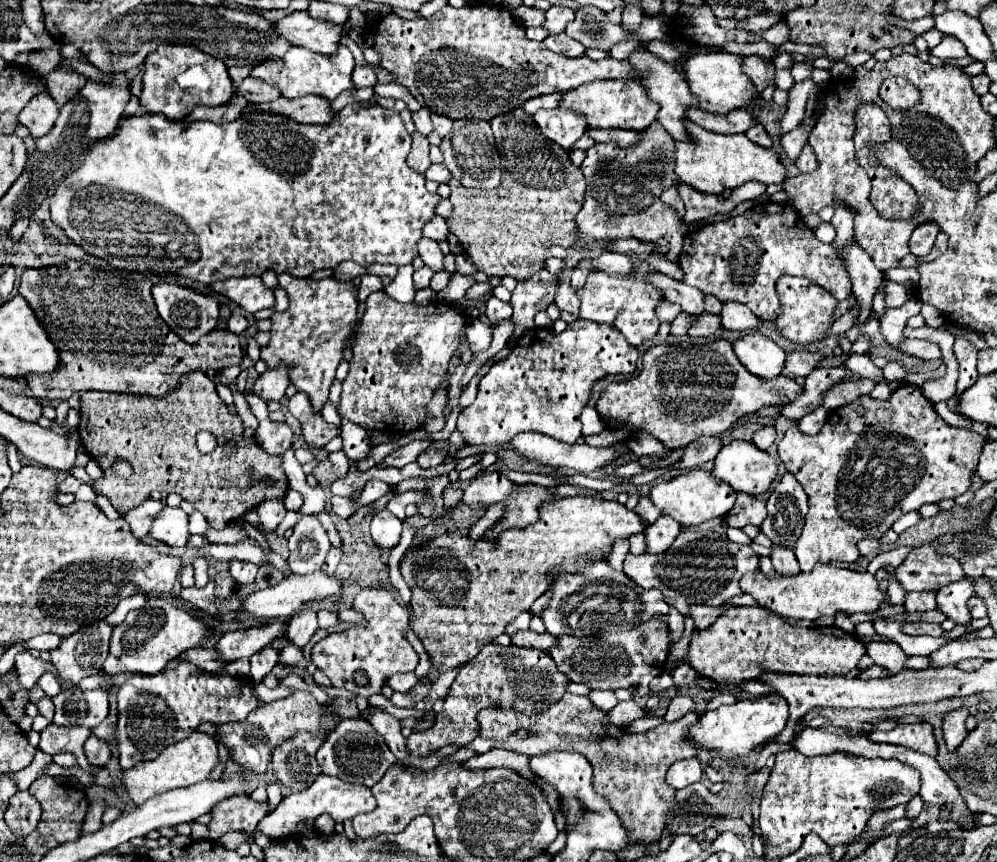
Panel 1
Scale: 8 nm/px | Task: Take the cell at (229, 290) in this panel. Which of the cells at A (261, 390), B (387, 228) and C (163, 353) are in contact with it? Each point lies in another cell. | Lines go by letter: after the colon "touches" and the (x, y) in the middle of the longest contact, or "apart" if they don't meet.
A: apart
B: touches (234, 277)
C: apart

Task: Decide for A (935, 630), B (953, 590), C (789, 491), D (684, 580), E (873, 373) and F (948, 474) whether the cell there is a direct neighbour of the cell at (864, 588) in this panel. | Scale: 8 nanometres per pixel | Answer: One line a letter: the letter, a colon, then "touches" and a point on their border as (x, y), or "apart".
A: apart
B: apart
C: apart
D: touches (743, 575)
E: apart
F: touches (815, 564)

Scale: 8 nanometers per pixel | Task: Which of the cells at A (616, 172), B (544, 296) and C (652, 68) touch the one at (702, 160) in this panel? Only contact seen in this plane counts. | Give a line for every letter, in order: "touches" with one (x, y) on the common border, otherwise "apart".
A: touches (675, 162)
B: apart
C: touches (688, 133)

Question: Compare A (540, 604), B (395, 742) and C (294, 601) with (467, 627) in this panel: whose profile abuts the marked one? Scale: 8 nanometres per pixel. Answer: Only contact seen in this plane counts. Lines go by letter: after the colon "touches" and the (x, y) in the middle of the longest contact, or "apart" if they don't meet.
A: touches (536, 598)
B: apart
C: apart

